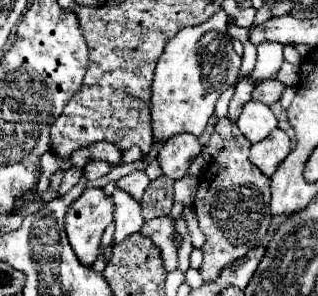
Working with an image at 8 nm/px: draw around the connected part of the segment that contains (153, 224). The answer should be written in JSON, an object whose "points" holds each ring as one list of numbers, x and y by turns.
{"points":[[157,217,151,221,145,221,141,233,145,237,151,237,155,245,163,251,163,263,165,271,177,269,177,243,175,243,175,223,171,217]]}

